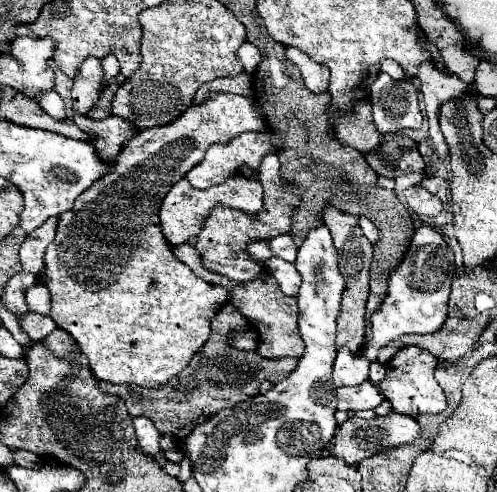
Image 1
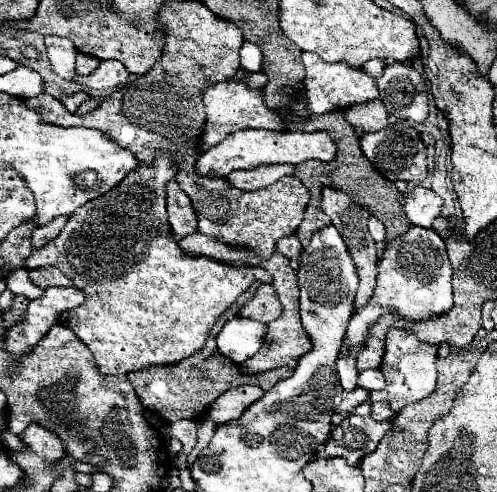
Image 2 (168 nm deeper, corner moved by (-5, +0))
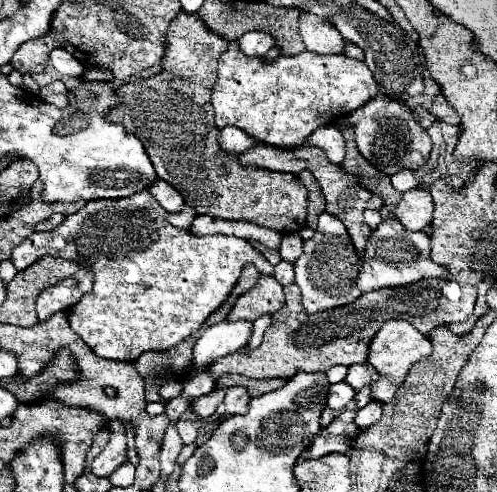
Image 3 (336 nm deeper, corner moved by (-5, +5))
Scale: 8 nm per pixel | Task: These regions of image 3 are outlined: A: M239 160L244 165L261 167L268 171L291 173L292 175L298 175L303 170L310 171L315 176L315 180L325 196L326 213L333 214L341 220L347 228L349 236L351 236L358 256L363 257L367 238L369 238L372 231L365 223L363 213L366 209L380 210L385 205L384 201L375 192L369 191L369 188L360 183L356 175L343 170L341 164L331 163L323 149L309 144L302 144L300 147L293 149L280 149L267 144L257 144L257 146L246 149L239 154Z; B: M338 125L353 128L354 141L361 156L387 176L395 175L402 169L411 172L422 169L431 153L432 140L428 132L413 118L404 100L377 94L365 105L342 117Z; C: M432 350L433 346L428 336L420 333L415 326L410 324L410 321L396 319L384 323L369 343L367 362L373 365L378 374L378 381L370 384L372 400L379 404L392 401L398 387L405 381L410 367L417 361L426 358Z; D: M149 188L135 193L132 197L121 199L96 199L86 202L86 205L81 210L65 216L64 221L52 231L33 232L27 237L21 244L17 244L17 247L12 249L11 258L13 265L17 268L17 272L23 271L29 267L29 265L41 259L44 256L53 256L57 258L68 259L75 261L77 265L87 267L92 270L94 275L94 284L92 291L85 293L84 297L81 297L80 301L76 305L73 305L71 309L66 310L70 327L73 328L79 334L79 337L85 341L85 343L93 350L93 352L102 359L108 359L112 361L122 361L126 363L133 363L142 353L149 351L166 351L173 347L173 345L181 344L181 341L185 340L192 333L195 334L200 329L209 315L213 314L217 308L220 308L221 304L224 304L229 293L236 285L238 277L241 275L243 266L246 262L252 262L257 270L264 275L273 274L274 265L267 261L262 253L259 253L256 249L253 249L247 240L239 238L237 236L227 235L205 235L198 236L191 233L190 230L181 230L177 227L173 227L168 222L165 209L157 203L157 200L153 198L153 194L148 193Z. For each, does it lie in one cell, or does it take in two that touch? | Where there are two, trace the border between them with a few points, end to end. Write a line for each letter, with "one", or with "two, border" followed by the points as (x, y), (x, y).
A: one
B: one
C: one
D: one

